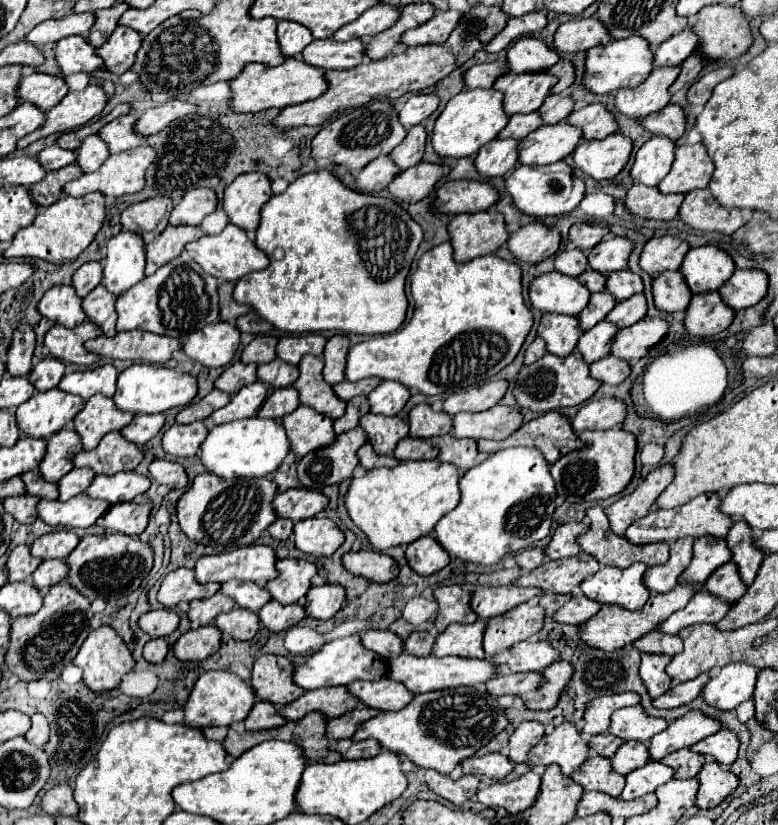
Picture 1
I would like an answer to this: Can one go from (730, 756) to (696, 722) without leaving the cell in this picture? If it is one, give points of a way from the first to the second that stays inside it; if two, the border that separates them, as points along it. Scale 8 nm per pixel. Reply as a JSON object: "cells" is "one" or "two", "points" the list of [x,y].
{"cells":"two","points":[[690,749],[690,746],[719,732],[721,729]]}

